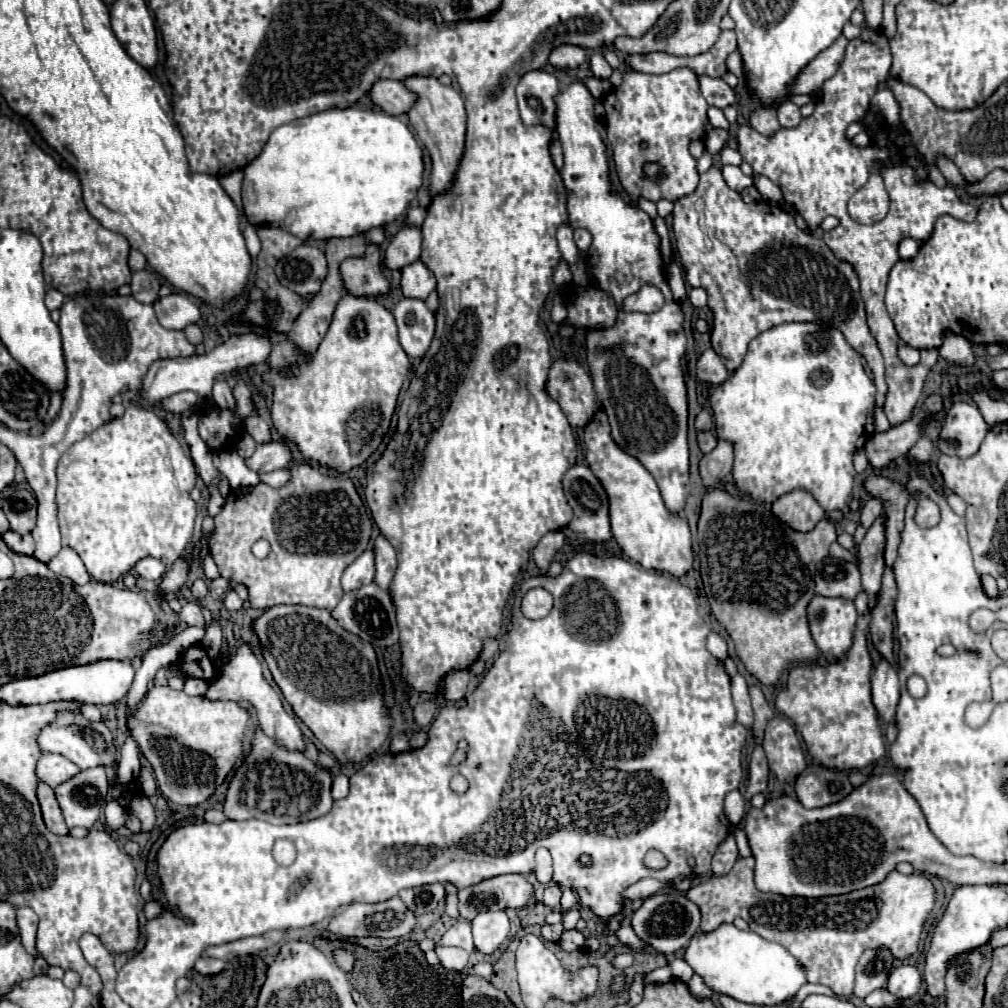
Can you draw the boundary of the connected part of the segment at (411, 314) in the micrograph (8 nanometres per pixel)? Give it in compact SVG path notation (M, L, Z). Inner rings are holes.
M401 299L393 311L399 327L399 343L409 359L423 357L435 333L435 317L421 299Z

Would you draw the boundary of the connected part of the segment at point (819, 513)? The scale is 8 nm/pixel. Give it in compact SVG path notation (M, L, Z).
M795 489L773 503L773 513L795 531L811 531L823 519L823 507L809 491Z

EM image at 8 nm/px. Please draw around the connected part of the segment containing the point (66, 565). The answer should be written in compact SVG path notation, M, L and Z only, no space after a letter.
M63 547L47 565L53 573L71 579L75 585L85 585L89 581L85 565L81 563L79 555L69 547Z

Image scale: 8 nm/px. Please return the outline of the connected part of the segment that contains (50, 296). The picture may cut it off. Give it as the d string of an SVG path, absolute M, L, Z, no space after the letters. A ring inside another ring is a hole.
M49 289L47 291L47 297L45 297L45 305L47 305L49 311L59 309L63 305L63 295L59 291L55 291L55 289Z

